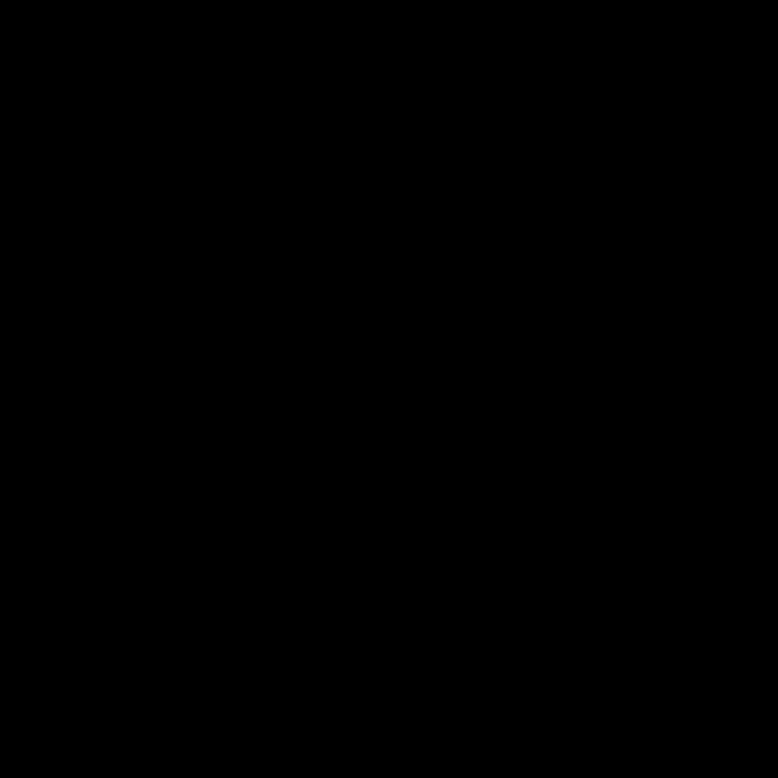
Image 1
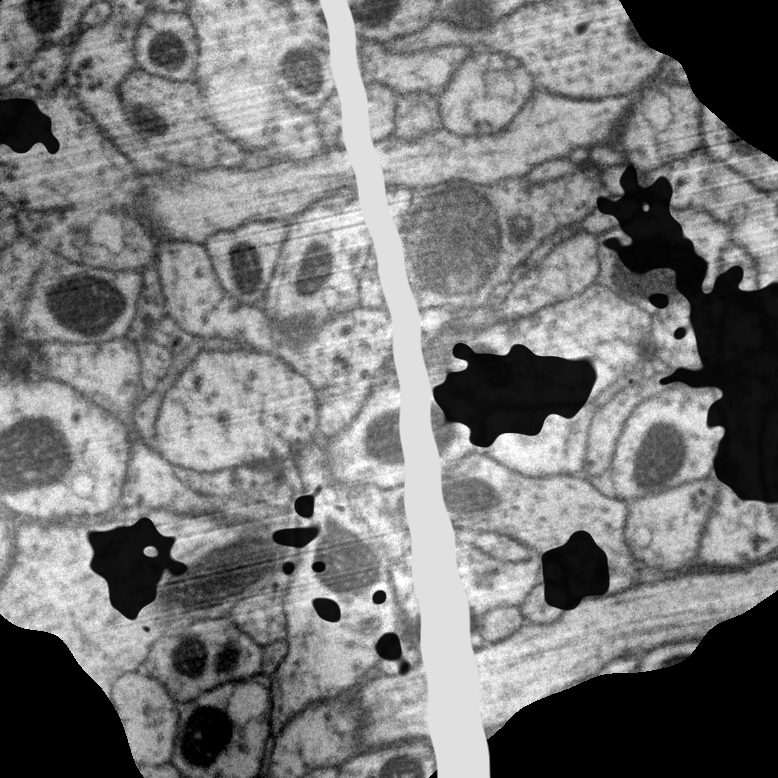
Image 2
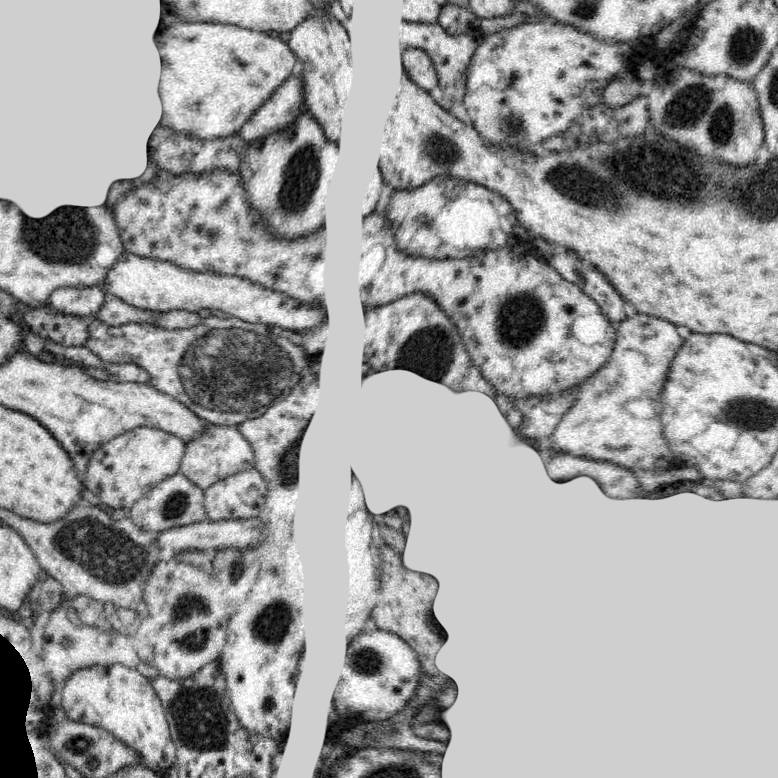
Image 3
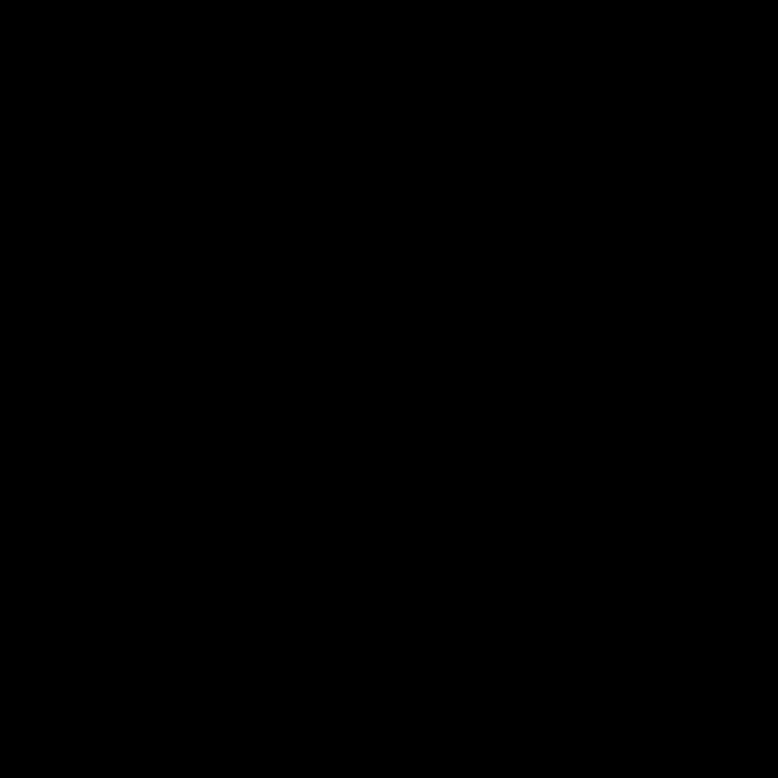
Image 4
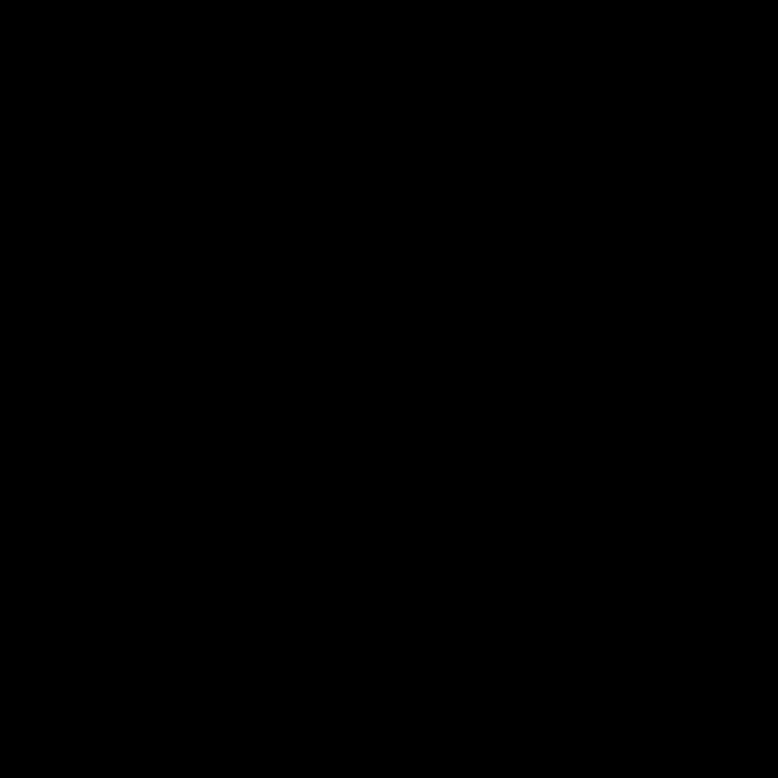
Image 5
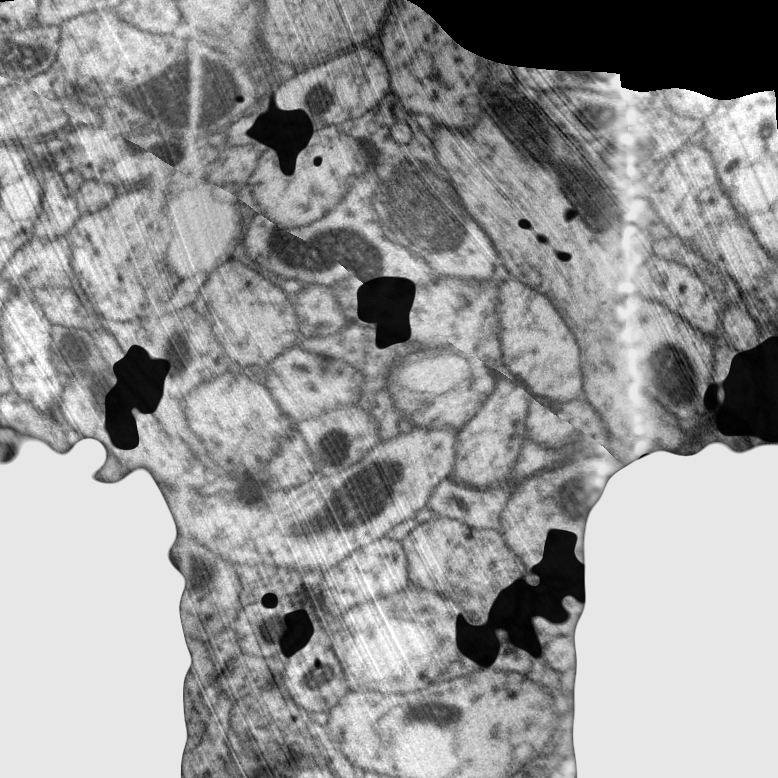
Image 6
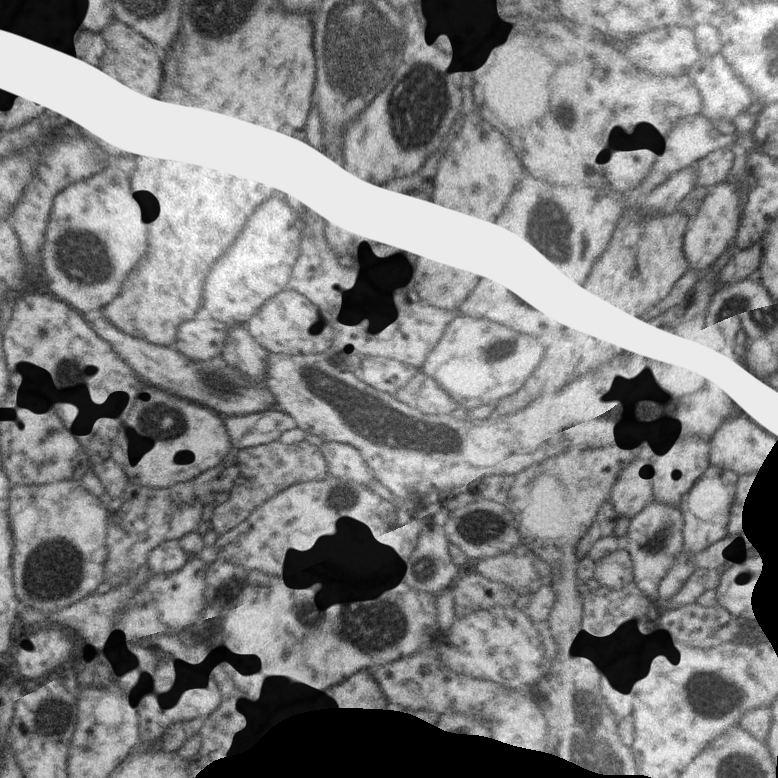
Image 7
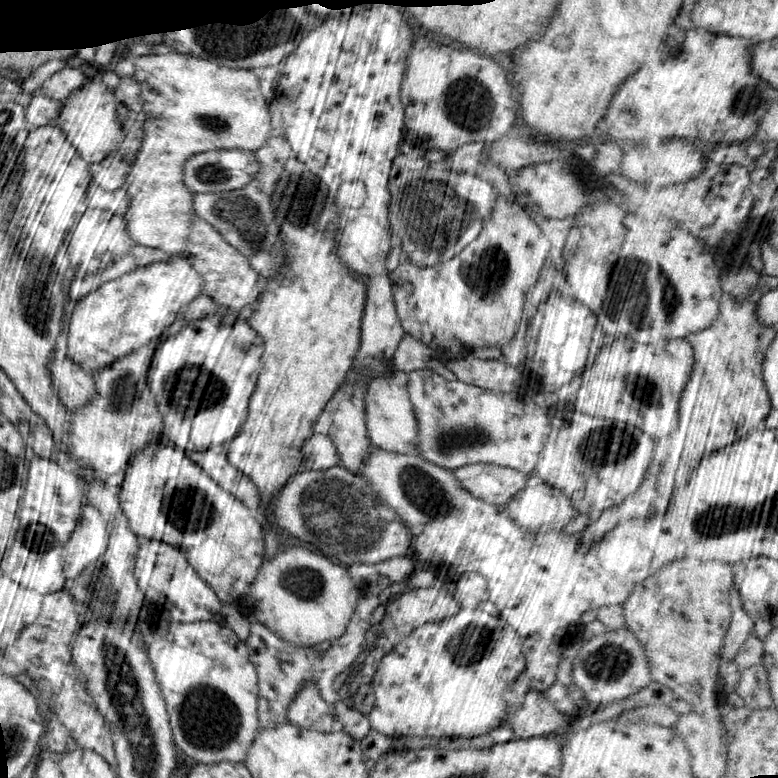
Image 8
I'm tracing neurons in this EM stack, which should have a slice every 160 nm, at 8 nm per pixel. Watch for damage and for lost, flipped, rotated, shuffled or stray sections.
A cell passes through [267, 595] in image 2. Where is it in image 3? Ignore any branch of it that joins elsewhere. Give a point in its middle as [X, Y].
[600, 122]

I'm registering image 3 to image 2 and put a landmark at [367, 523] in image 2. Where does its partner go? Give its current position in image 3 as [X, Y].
[472, 156]

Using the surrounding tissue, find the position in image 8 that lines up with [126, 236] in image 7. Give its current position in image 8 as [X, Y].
[235, 364]

